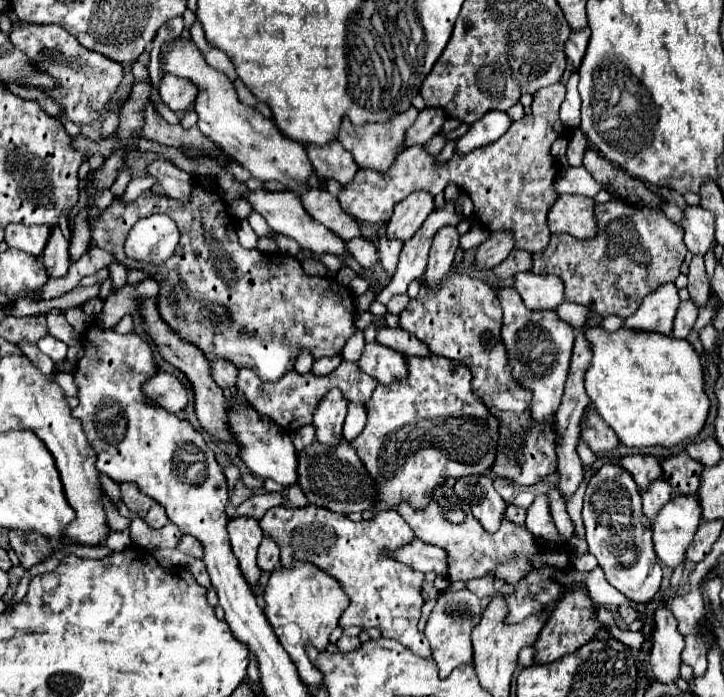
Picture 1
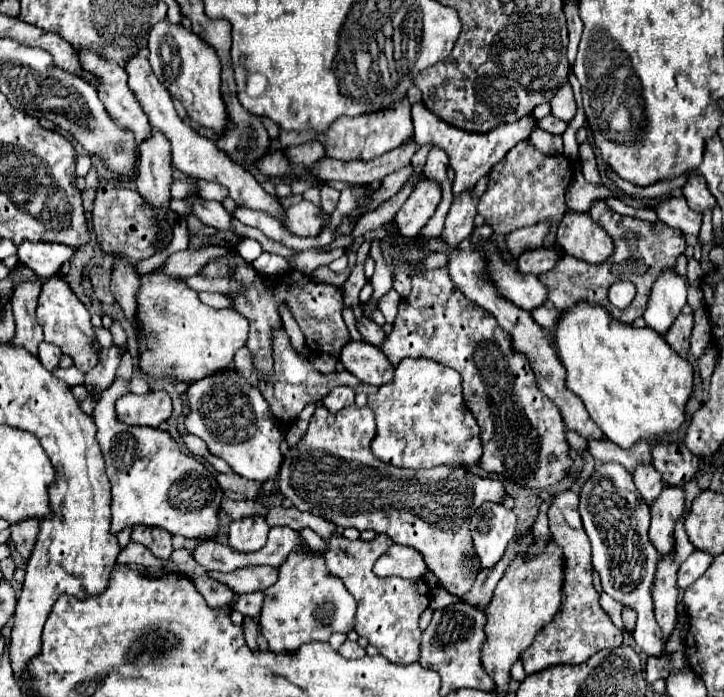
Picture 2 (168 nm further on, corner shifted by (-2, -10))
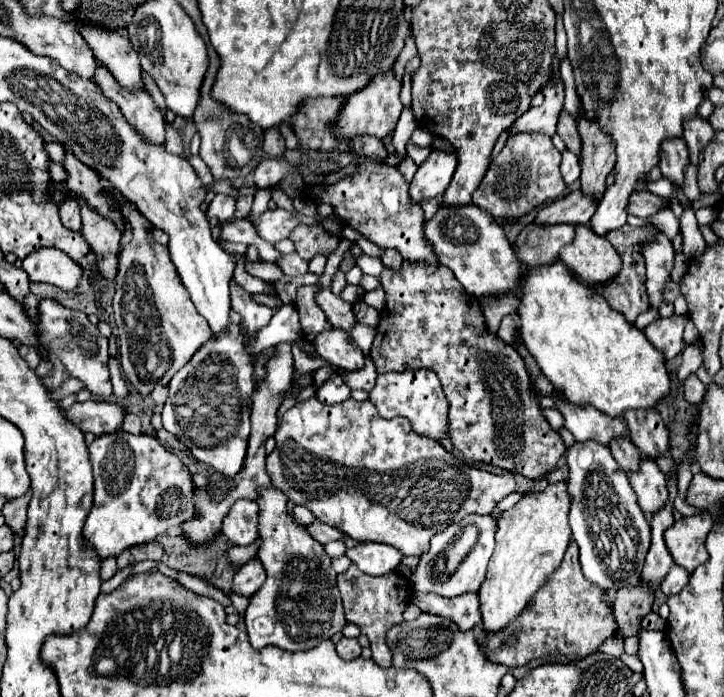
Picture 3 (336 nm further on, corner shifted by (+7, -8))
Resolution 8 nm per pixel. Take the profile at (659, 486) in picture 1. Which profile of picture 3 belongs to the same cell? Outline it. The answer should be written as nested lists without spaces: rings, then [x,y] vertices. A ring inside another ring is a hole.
[[[613,440],[613,444],[609,444],[613,458],[617,460],[619,468],[623,468],[625,472],[639,472],[639,464],[641,464],[641,452],[637,452],[637,446],[631,444],[631,440]]]

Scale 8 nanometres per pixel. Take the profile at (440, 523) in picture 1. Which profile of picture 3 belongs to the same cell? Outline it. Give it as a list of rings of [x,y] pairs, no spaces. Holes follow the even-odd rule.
[[[313,396],[305,402],[297,402],[291,410],[285,412],[285,416],[281,418],[279,422],[279,428],[275,432],[275,450],[267,456],[267,474],[273,482],[273,486],[277,490],[281,490],[283,494],[287,494],[289,500],[293,500],[295,504],[299,506],[305,506],[309,508],[317,520],[341,530],[343,534],[349,534],[353,540],[359,540],[359,542],[381,542],[381,544],[389,544],[397,550],[401,550],[405,556],[423,556],[427,550],[429,550],[429,540],[433,534],[439,534],[441,532],[441,522],[455,522],[455,516],[457,514],[471,514],[471,512],[481,512],[481,514],[487,514],[487,500],[485,498],[493,498],[493,508],[499,504],[499,500],[503,500],[507,494],[511,494],[515,490],[515,480],[511,474],[503,474],[503,476],[497,476],[497,474],[491,474],[491,472],[485,472],[485,470],[477,470],[477,468],[471,468],[467,466],[465,462],[461,462],[459,458],[455,458],[453,454],[449,454],[437,440],[425,440],[425,436],[417,436],[413,430],[411,430],[411,424],[409,420],[405,418],[381,418],[377,408],[365,400],[365,402],[357,402],[353,398],[347,398],[345,402],[341,404],[333,404],[333,406],[323,406],[319,404],[319,400]]]

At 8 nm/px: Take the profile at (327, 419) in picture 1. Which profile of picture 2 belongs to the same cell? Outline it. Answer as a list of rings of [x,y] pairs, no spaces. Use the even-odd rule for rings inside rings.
[[[338,386],[338,388],[330,390],[330,392],[324,396],[322,404],[324,404],[330,412],[338,412],[338,410],[354,404],[354,390],[352,390],[350,386]]]

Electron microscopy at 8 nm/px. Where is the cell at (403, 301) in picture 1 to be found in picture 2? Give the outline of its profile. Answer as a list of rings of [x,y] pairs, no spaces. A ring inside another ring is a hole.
[[[392,288],[388,294],[384,294],[382,298],[380,298],[380,302],[378,302],[378,308],[382,310],[382,314],[384,314],[384,318],[386,318],[386,322],[394,322],[394,318],[396,318],[396,312],[398,312],[398,304],[400,304],[400,294]]]

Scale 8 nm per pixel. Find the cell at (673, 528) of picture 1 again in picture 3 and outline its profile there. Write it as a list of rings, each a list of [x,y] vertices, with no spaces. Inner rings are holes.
[[[643,458],[641,472],[637,472],[637,476],[631,476],[629,482],[637,494],[639,508],[643,510],[645,518],[651,520],[653,514],[657,510],[661,510],[669,500],[667,480],[665,480],[663,472],[659,470],[657,464],[653,464],[653,460]]]

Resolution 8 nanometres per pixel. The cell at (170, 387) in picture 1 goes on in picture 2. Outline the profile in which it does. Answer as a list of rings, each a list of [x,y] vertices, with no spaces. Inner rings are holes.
[[[148,392],[144,396],[124,394],[116,402],[116,414],[128,426],[158,428],[172,414],[172,402],[166,392]]]

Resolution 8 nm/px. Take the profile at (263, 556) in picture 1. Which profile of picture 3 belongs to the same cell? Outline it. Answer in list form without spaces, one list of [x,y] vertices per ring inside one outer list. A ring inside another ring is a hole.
[[[249,560],[249,564],[243,564],[235,576],[233,576],[233,582],[231,582],[231,592],[233,594],[239,594],[239,596],[245,596],[249,598],[251,594],[255,594],[261,584],[265,582],[265,568],[259,560]]]

